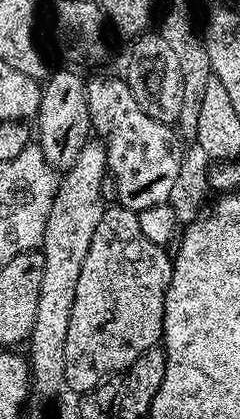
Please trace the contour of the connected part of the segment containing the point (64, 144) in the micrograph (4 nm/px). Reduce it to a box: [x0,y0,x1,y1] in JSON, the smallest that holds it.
[34,70,90,169]

